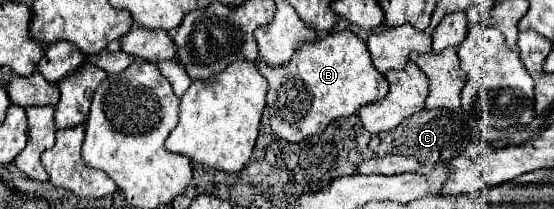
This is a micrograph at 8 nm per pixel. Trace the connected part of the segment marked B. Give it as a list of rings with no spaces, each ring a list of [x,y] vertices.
[[[348,29],[330,33],[312,43],[304,43],[302,49],[296,51],[296,55],[282,67],[272,69],[264,61],[258,61],[258,71],[268,81],[266,115],[268,115],[270,129],[272,129],[270,135],[262,135],[262,137],[280,137],[280,141],[304,141],[304,137],[318,135],[326,129],[328,123],[340,117],[350,117],[360,107],[382,101],[382,97],[386,97],[388,93],[388,81],[372,65],[366,43]]]

